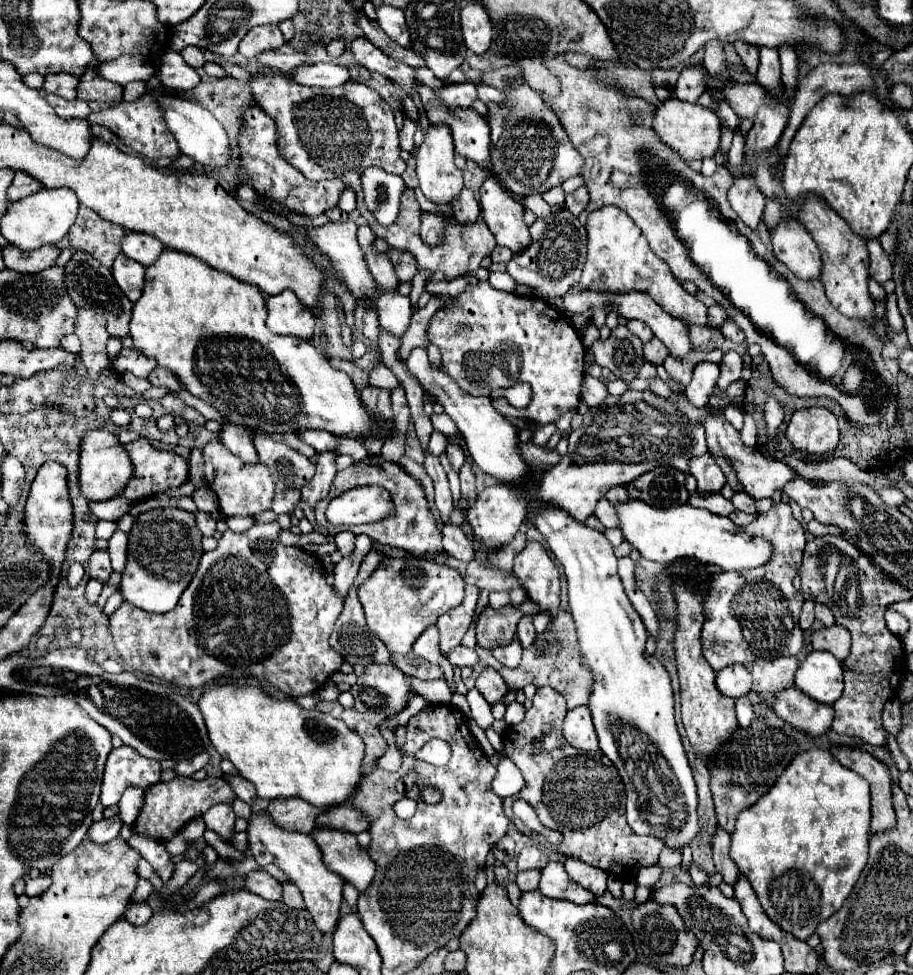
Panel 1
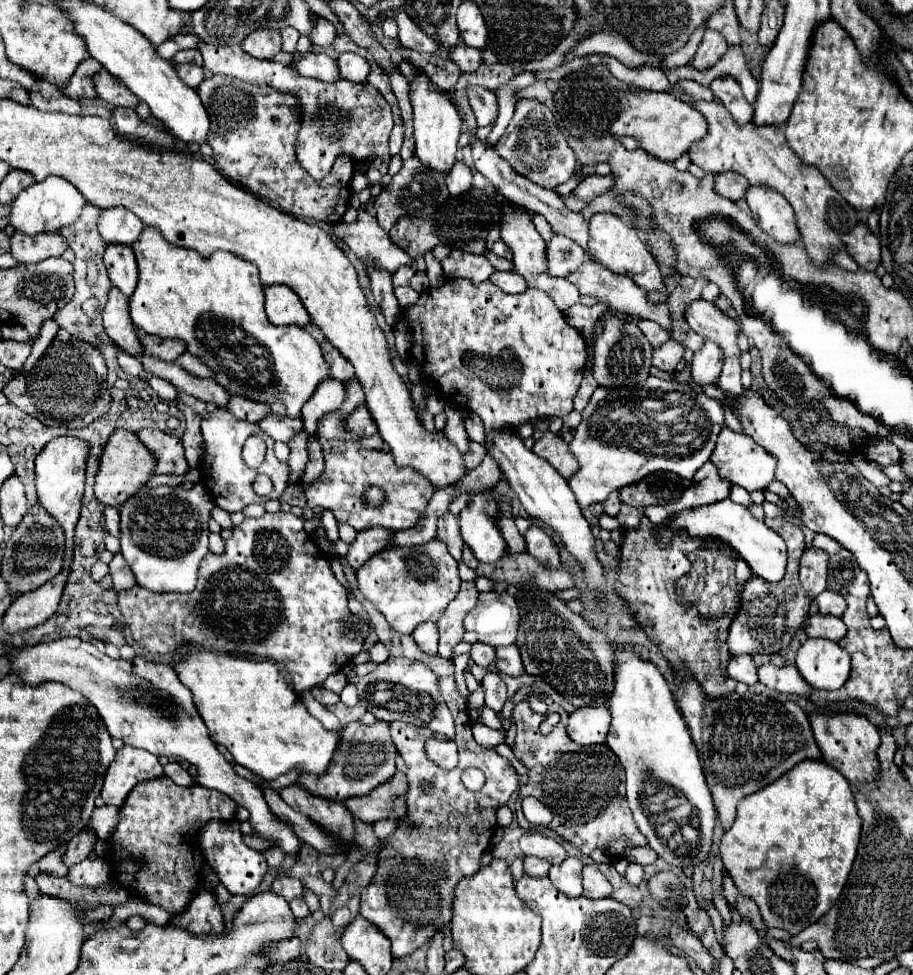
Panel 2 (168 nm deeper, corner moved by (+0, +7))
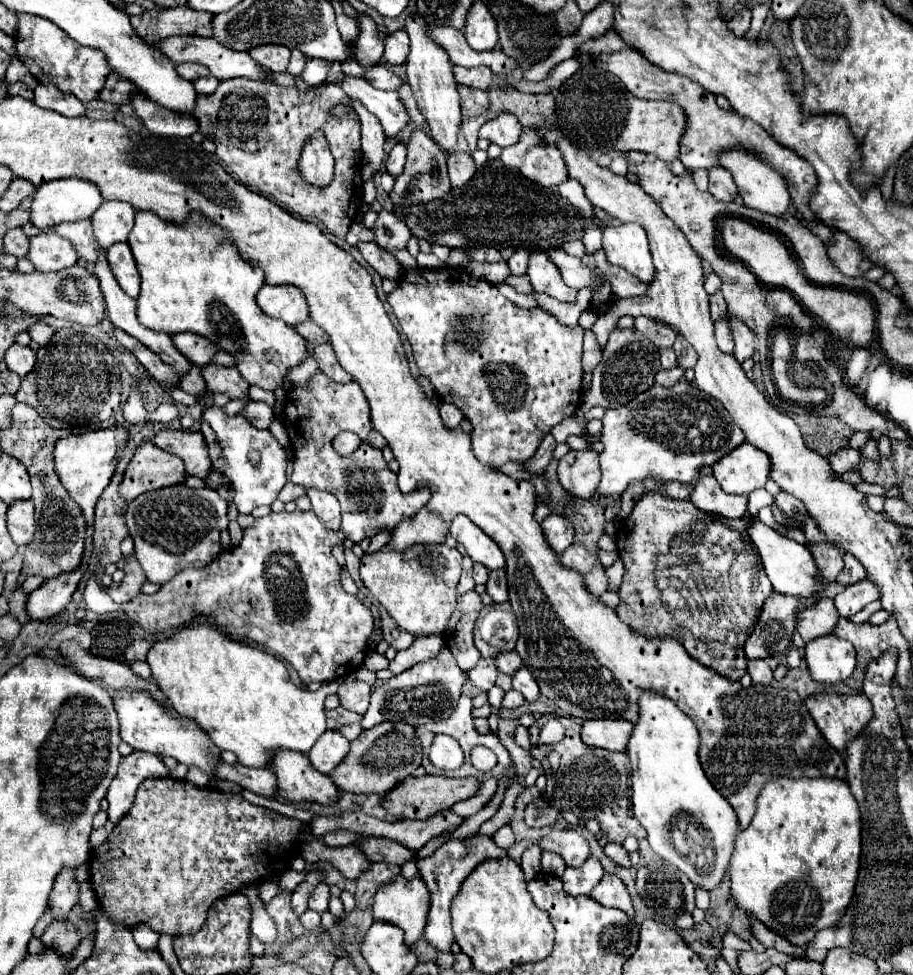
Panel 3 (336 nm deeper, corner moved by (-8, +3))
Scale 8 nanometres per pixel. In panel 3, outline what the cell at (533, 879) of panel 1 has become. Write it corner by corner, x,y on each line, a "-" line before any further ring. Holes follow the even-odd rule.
543,852
543,872
547,874
553,874
553,876
561,876
561,872
565,872
567,864
565,860
561,860
561,856
557,856
555,852

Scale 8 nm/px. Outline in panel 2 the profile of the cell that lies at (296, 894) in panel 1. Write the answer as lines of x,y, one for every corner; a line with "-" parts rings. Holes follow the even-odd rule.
301,898
301,900
291,900
289,902
291,904
291,910
293,910
293,916
297,918
297,920
303,920
303,918
307,918
311,912
309,912
309,906
305,904
305,900

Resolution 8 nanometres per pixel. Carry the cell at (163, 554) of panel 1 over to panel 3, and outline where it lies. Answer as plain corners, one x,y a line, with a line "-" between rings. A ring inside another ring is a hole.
177,484
177,486
169,486
137,496
135,500
129,502
125,518
127,518
129,536
135,542
135,556
143,566
147,580
157,584
169,582
183,568
203,568
205,564
211,564
221,552
219,534
229,526
227,502
213,488
189,488
185,484

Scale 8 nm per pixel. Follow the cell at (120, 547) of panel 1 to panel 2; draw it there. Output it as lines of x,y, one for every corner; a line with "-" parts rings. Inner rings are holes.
117,552
109,564
109,574
113,578
113,590
115,592
121,592
121,590
127,590
127,588
133,588
137,582
135,582
135,576
131,572
131,568
125,564
125,558

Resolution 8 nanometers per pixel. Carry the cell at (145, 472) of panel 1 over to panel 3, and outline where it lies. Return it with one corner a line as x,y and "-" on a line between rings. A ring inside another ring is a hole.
161,430
155,436
155,446
179,456
185,462
185,470
189,476
207,478
211,474
211,458
207,452
207,442
201,432
185,432
185,430

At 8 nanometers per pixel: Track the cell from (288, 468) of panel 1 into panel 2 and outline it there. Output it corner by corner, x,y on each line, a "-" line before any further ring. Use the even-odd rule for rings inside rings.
231,396
229,410
239,420
249,420
249,424
259,424
259,420
271,412
269,404
253,402
253,400
247,400
243,396

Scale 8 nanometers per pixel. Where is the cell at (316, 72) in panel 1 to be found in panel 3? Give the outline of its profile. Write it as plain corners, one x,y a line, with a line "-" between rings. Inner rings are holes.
373,66
365,70
365,80
379,90
399,90
403,84
403,80
385,66

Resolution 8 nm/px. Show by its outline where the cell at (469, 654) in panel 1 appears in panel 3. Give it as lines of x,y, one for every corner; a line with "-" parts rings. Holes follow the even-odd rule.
501,652
501,656
497,656
497,670
505,672
509,676
513,676
513,672
517,672
517,668
521,668
521,658
517,656
517,652

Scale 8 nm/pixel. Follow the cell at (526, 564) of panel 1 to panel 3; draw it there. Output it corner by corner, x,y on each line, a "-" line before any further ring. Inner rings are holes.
549,514
541,526
543,526
549,546
557,554
561,554
569,544
573,544
573,534
575,534
573,524
567,518
563,518
561,514

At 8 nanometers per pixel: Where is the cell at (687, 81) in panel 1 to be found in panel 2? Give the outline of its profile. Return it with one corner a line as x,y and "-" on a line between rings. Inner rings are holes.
705,30
703,40
701,40
701,44
699,44
693,60
689,62
689,66
695,68
695,70
699,70
699,72
705,72
711,66
715,66
725,52
727,52
727,44
721,38
721,34

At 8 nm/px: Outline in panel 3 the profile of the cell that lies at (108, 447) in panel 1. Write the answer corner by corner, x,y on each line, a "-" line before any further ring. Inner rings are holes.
143,442
127,466
121,482
121,494
131,502
139,494
185,482
187,472
181,458
157,448
153,442

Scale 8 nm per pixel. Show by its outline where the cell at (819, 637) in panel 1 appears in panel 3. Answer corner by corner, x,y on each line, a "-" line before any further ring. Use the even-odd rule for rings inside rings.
821,598
813,606
797,614
797,632
805,642
831,634
839,620
839,612
831,598

